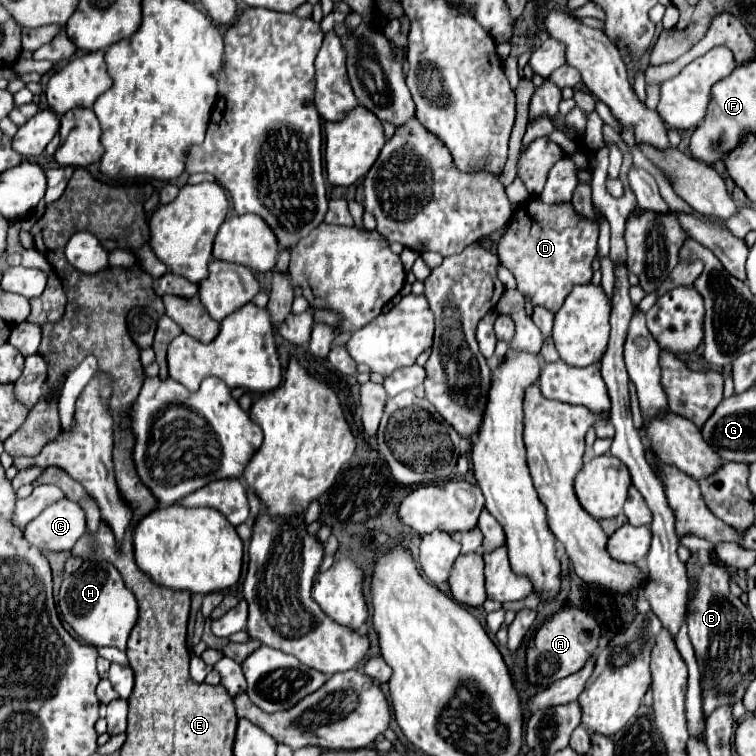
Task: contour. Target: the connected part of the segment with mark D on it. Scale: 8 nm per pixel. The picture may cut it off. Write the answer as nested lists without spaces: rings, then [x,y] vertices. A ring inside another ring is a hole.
[[[532,197],[524,201],[512,215],[498,243],[500,263],[516,277],[518,291],[532,299],[532,305],[542,305],[556,313],[574,285],[584,285],[592,279],[592,259],[596,257],[598,225],[582,217],[572,203],[546,205]]]

